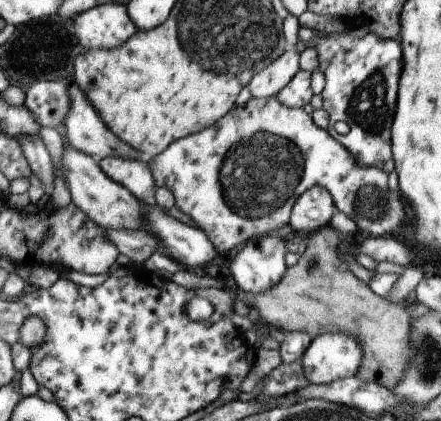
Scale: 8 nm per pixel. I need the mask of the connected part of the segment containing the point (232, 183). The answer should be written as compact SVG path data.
M276 96L268 98L249 98L243 105L234 105L223 117L220 117L213 125L195 132L194 134L179 138L176 142L171 142L160 154L154 155L147 160L152 178L157 188L165 188L171 192L174 197L174 206L188 215L199 229L209 238L209 241L216 247L218 253L228 256L242 247L251 238L260 238L263 235L269 235L287 225L290 220L290 211L295 200L306 190L313 186L319 186L326 189L332 197L332 202L336 211L343 212L343 215L353 220L357 227L357 233L365 233L370 236L395 236L397 228L400 228L406 220L406 210L401 201L401 193L398 190L387 188L387 174L377 166L362 166L356 162L356 159L341 145L336 139L333 139L324 129L318 128L302 107L290 108L281 105Z

